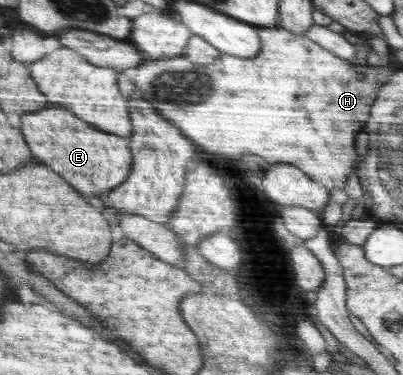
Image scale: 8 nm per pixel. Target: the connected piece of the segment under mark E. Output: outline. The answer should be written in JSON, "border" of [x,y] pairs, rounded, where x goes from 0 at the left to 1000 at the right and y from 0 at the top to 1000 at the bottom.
{"border":[[[127,280],[122,291],[60,304],[42,325],[57,331],[57,352],[67,363],[67,381],[84,403],[89,432],[112,432],[136,459],[156,464],[221,533],[231,528],[256,531],[280,504],[310,491],[333,459],[335,419],[320,368],[236,339],[161,285]]]}

